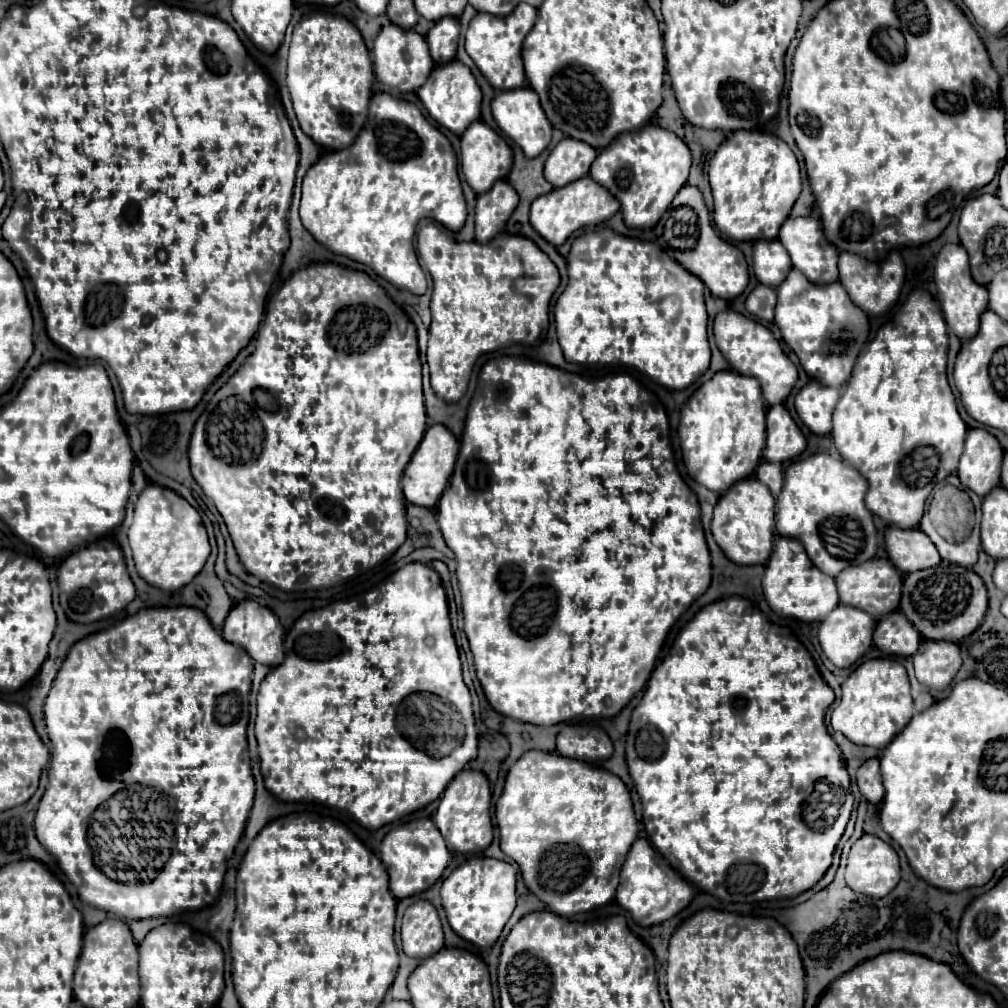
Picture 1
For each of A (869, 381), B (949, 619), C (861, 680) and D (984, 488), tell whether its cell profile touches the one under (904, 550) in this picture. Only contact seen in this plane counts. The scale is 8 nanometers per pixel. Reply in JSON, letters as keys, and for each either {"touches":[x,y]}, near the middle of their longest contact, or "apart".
{"A":{"touches":[902,528]},"B":{"touches":[923,568]},"C":"apart","D":"apart"}

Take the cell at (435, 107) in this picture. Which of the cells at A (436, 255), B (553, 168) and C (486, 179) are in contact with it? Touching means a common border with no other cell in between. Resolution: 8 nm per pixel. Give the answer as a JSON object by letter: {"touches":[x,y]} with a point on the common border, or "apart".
{"A":"apart","B":"apart","C":{"touches":[469,124]}}

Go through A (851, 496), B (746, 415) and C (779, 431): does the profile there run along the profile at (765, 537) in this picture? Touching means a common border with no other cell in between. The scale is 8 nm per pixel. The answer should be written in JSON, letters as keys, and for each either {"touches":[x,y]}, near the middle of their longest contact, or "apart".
{"A":{"touches":[774,517]},"B":{"touches":[736,482]},"C":"apart"}

